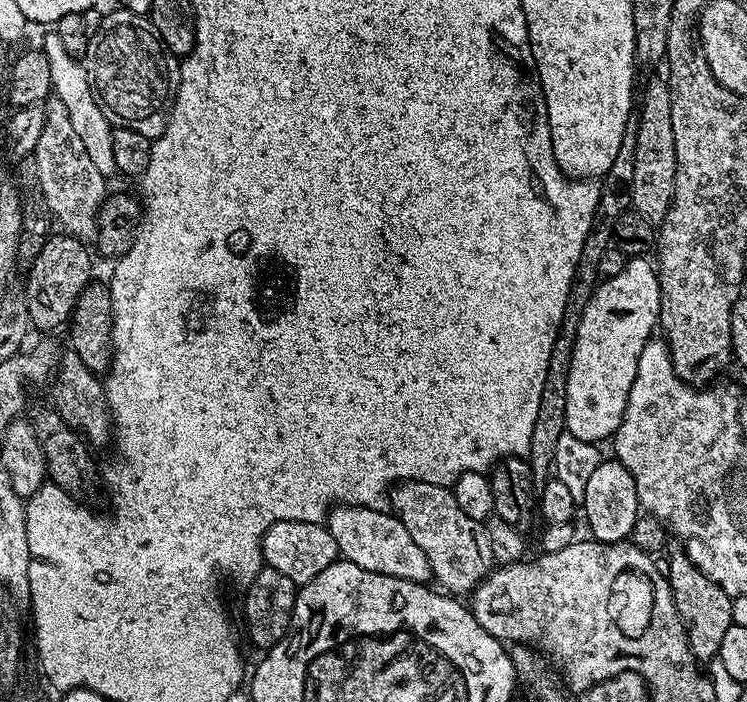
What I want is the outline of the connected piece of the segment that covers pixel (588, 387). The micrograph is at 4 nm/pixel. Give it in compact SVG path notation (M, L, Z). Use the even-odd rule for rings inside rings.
M632 258L627 261L623 270L613 277L601 279L592 292L590 302L586 302L586 310L582 314L582 322L578 322L577 341L574 342L573 357L570 361L569 381L566 382L566 431L574 438L585 440L588 443L596 444L600 440L607 441L616 435L618 426L622 422L622 414L626 414L626 402L630 398L630 386L634 386L634 374L638 374L638 358L642 358L642 350L646 342L653 339L658 328L660 319L660 278L657 269L648 261L648 258Z

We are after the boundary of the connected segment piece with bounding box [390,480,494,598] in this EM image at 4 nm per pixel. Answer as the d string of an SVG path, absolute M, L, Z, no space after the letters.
M402 480L391 489L391 500L391 511L404 523L410 538L414 538L414 542L418 542L422 550L426 550L435 583L440 583L441 585L437 585L445 593L456 598L467 597L493 571L494 561L485 525L463 512L451 487Z

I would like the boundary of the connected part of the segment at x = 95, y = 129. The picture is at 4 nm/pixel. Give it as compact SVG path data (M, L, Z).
M54 30L45 32L48 33L44 36L42 50L50 62L50 82L54 96L66 106L67 113L70 114L71 125L74 126L80 141L83 141L83 145L86 146L87 155L94 162L95 169L99 170L106 178L115 177L117 171L114 162L114 142L112 141L113 126L106 118L106 114L102 114L102 110L94 98L92 79L88 76L85 61L71 56L62 47L62 41L58 39L58 34Z

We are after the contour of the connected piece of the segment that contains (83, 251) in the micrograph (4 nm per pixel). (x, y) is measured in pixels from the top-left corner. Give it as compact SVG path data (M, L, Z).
M69 234L49 235L48 241L38 250L38 258L34 258L32 263L27 265L28 281L22 287L22 295L28 307L28 319L31 327L40 331L40 334L48 334L51 328L63 329L72 319L72 311L78 302L78 294L93 279L92 276L92 256L88 253L89 245L83 240Z

